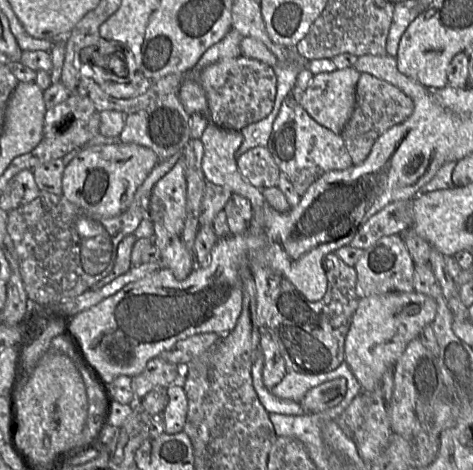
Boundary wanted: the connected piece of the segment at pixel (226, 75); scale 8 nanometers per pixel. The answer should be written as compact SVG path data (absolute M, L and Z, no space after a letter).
M242 55L205 67L199 75L199 83L208 101L208 123L229 130L240 131L247 125L266 118L272 111L277 93L275 69Z

